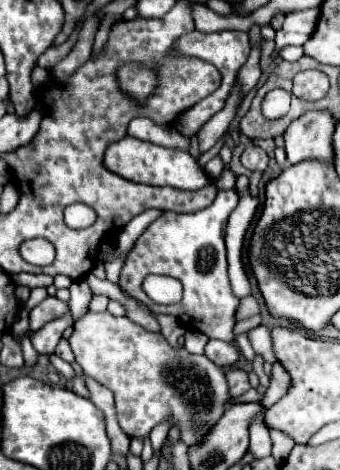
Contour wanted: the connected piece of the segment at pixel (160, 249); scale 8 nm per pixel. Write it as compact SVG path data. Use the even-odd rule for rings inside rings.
M233 189L219 191L215 201L195 213L173 213L165 211L155 219L145 233L137 239L131 249L127 263L121 271L119 285L123 291L141 303L145 303L153 313L167 313L177 317L185 329L195 329L211 339L235 341L235 313L239 299L233 295L227 277L227 257L225 257L225 225L231 211L237 207L237 193ZM147 275L167 275L179 279L183 285L183 299L179 305L157 305L143 291L141 283Z

